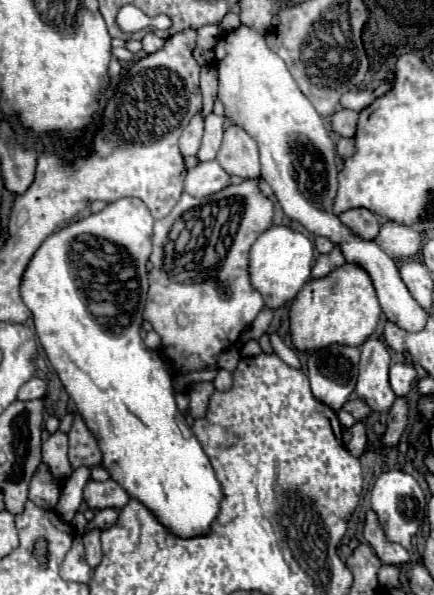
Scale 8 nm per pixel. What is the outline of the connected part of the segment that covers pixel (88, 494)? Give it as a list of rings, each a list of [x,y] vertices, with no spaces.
[[[92,480],[84,488],[84,500],[92,510],[102,510],[102,508],[124,508],[130,496],[114,480],[106,480],[106,482]]]

